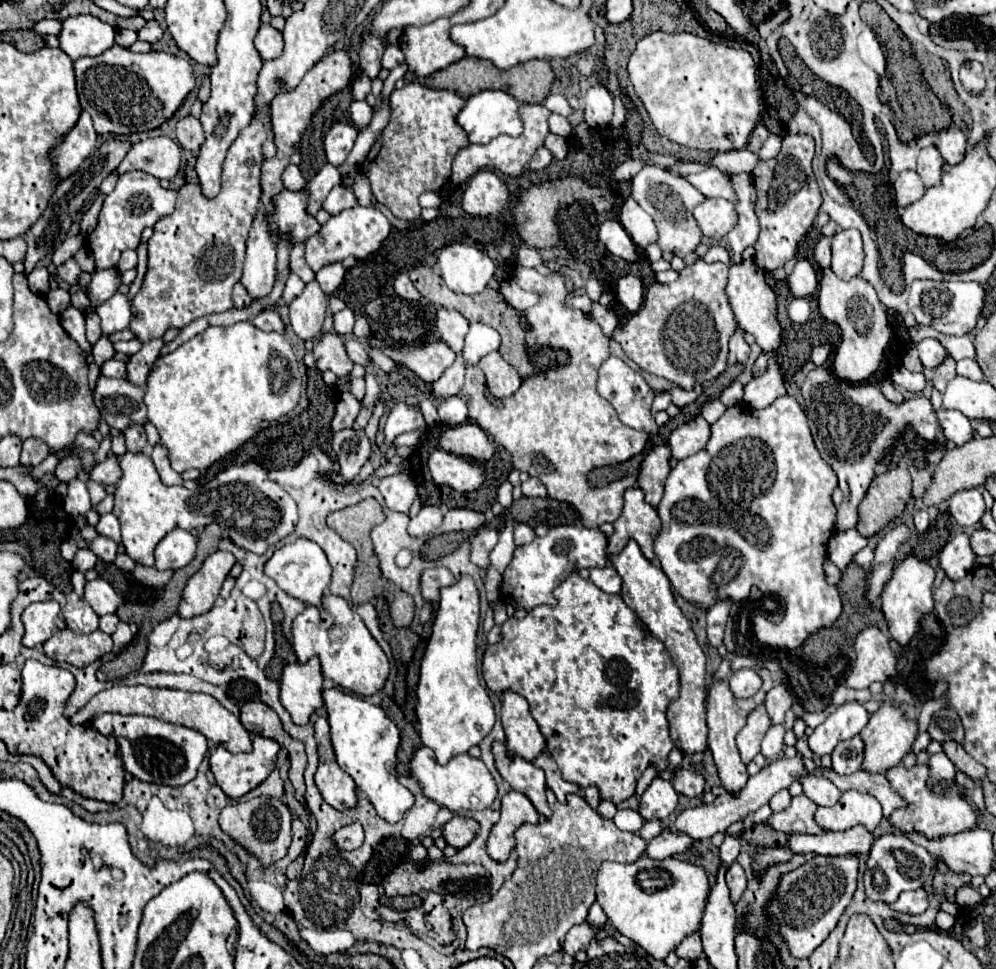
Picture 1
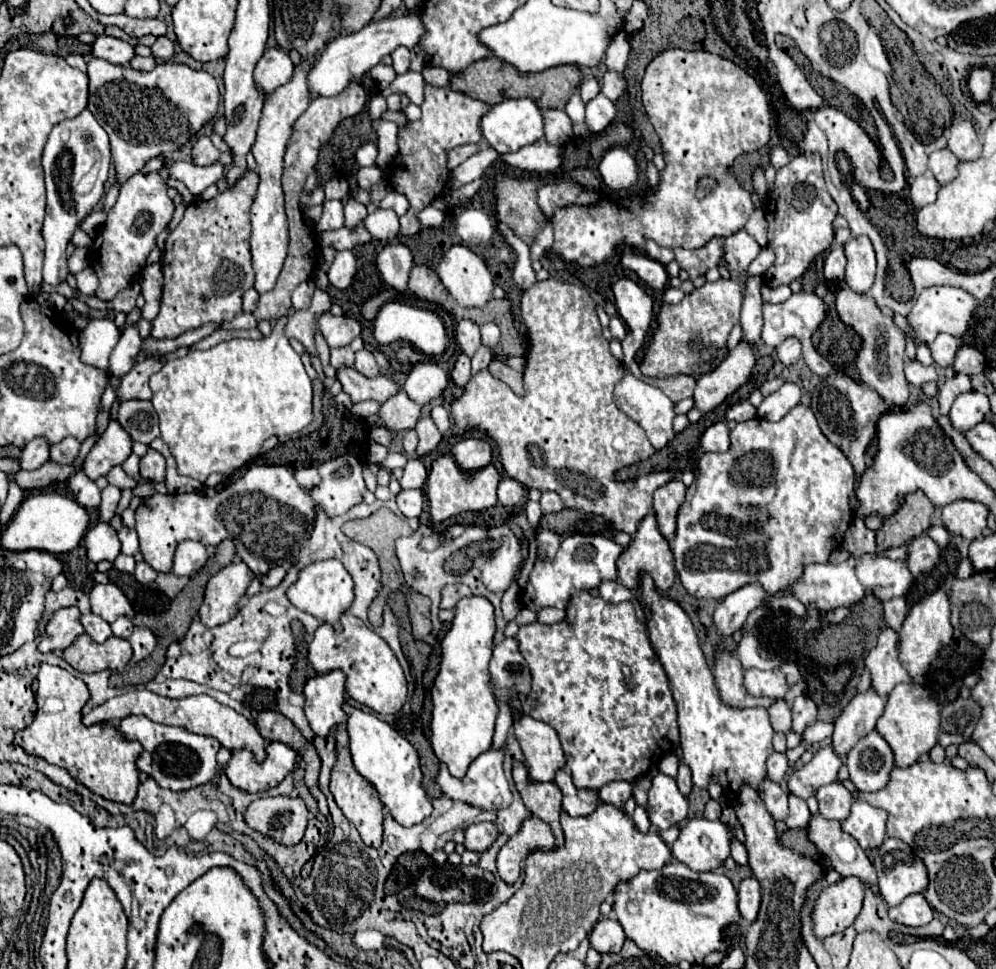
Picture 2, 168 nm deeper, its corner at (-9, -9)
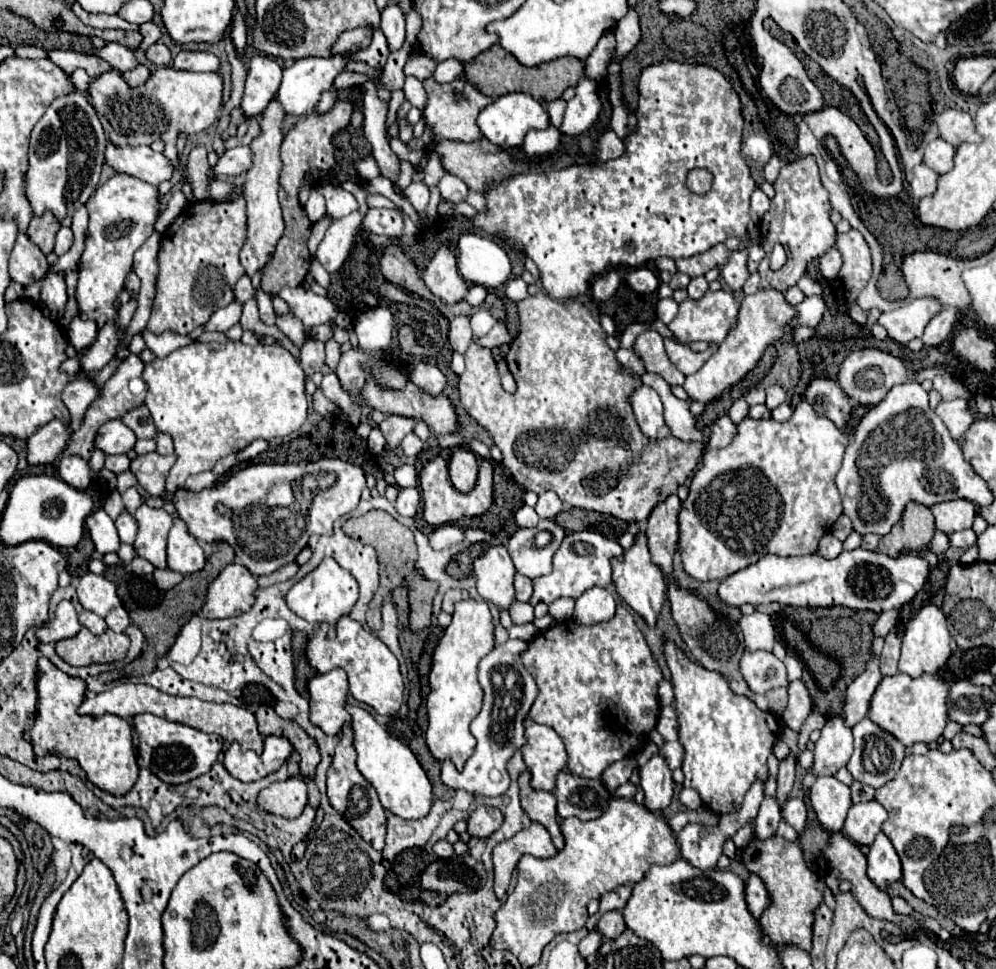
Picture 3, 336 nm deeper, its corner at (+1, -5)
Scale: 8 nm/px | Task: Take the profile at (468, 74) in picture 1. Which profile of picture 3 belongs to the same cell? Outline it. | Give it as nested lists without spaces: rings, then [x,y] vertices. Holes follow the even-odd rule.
[[[493,45],[491,49],[479,53],[477,57],[465,63],[463,77],[469,83],[473,83],[483,95],[493,99],[511,91],[521,91],[541,103],[549,103],[559,99],[567,87],[575,87],[579,83],[579,79],[583,77],[583,63],[575,57],[559,57],[555,61],[541,63],[537,67],[525,67],[513,55],[505,53],[505,49],[501,49],[499,45]]]

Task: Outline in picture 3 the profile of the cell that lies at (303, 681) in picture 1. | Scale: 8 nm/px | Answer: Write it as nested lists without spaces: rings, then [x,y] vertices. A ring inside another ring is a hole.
[[[331,669],[329,673],[315,675],[307,685],[309,719],[325,735],[337,735],[341,725],[351,721],[349,713],[343,707],[347,687],[347,673],[343,669]]]

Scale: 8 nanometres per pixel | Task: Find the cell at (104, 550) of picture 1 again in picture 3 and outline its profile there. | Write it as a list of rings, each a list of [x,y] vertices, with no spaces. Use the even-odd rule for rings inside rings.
[[[123,511],[123,513],[117,517],[115,527],[117,527],[117,531],[119,531],[119,539],[121,539],[121,543],[129,543],[129,545],[133,545],[133,541],[135,541],[135,533],[137,533],[137,525],[135,525],[135,521],[133,521],[133,515],[129,515],[129,513]]]

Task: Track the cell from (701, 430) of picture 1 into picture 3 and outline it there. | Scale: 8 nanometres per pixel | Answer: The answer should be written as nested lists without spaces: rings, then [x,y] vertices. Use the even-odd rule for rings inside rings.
[[[723,415],[711,425],[711,435],[707,437],[707,445],[713,449],[725,447],[733,439],[733,433],[735,433],[735,425],[731,423],[731,419],[727,415]]]

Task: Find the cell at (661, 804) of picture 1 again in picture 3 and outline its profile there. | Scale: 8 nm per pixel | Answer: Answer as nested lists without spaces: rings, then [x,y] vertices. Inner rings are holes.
[[[659,755],[651,757],[639,769],[639,777],[641,777],[641,789],[645,793],[643,805],[653,813],[669,807],[673,799],[673,779],[671,779],[671,769],[663,761],[663,757]]]

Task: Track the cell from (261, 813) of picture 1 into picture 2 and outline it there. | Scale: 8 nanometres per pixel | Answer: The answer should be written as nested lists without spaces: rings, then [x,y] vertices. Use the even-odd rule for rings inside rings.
[[[263,797],[249,805],[245,811],[245,821],[279,843],[295,845],[303,839],[309,811],[301,797]]]

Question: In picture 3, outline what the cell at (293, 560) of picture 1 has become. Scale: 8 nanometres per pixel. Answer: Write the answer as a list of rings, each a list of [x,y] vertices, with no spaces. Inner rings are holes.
[[[325,557],[319,567],[307,573],[301,581],[297,581],[285,595],[285,601],[293,613],[303,617],[309,623],[329,623],[331,627],[339,621],[339,617],[347,615],[357,601],[357,581],[349,571],[339,567],[333,557]]]

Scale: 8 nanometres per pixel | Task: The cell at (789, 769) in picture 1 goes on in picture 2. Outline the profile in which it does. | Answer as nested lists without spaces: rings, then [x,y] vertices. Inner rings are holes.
[[[831,745],[823,747],[815,753],[815,757],[807,765],[801,765],[799,769],[789,773],[787,779],[789,791],[797,797],[807,799],[815,795],[819,787],[837,781],[837,773],[841,765],[843,765],[843,757],[837,755]]]

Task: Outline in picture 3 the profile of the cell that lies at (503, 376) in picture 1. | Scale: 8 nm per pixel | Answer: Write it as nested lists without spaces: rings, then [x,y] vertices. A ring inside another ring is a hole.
[[[499,361],[497,363],[497,369],[499,369],[499,375],[501,375],[501,385],[505,391],[509,393],[515,393],[515,379],[511,375],[511,371],[507,369],[507,363],[505,361]]]

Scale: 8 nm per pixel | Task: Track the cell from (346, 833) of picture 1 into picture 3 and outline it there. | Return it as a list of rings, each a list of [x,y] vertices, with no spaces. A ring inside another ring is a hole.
[[[345,725],[341,729],[341,739],[337,743],[335,749],[335,757],[333,763],[327,771],[327,797],[329,803],[333,805],[333,809],[337,809],[341,815],[345,815],[345,821],[367,841],[373,845],[373,849],[383,849],[385,845],[385,809],[379,803],[379,797],[373,789],[373,785],[369,785],[369,781],[365,781],[365,777],[359,773],[359,769],[355,767],[355,753],[353,753],[353,733],[351,727]]]

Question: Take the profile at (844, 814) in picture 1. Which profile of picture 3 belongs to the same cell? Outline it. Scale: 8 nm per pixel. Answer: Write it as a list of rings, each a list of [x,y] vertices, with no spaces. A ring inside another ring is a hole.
[[[877,801],[855,803],[847,813],[843,831],[851,841],[859,845],[871,845],[875,835],[881,831],[885,819],[887,819],[887,811]]]

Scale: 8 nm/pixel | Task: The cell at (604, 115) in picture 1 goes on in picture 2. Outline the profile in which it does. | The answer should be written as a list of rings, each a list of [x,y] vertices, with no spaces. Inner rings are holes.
[[[599,93],[587,103],[585,123],[591,133],[601,133],[613,121],[613,117],[615,117],[615,105],[603,93]]]

